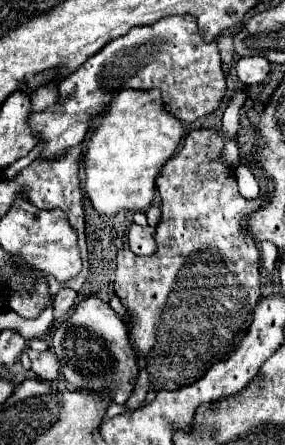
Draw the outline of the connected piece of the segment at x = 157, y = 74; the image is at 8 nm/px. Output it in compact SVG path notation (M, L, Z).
M166 16L152 26L138 26L128 34L114 38L98 54L90 56L74 74L64 78L58 88L60 104L56 108L28 116L28 126L42 126L42 130L36 132L42 144L42 160L56 160L68 148L78 146L88 132L88 120L108 108L114 90L158 88L167 112L182 122L194 122L220 106L226 80L216 42L206 44L202 40L196 18Z

